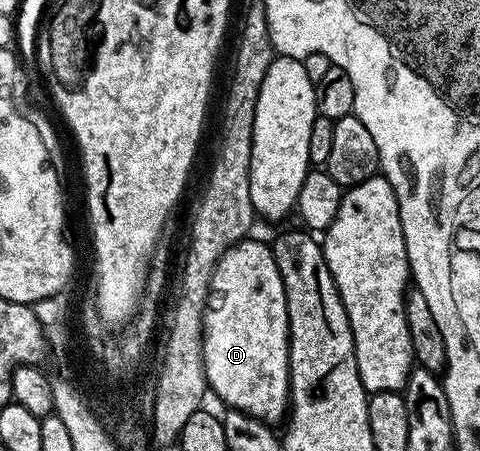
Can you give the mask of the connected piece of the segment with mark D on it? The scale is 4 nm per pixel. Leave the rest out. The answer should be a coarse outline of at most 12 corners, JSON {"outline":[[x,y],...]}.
{"outline":[[267,242],[214,269],[204,376],[228,409],[290,410],[288,310]]}

